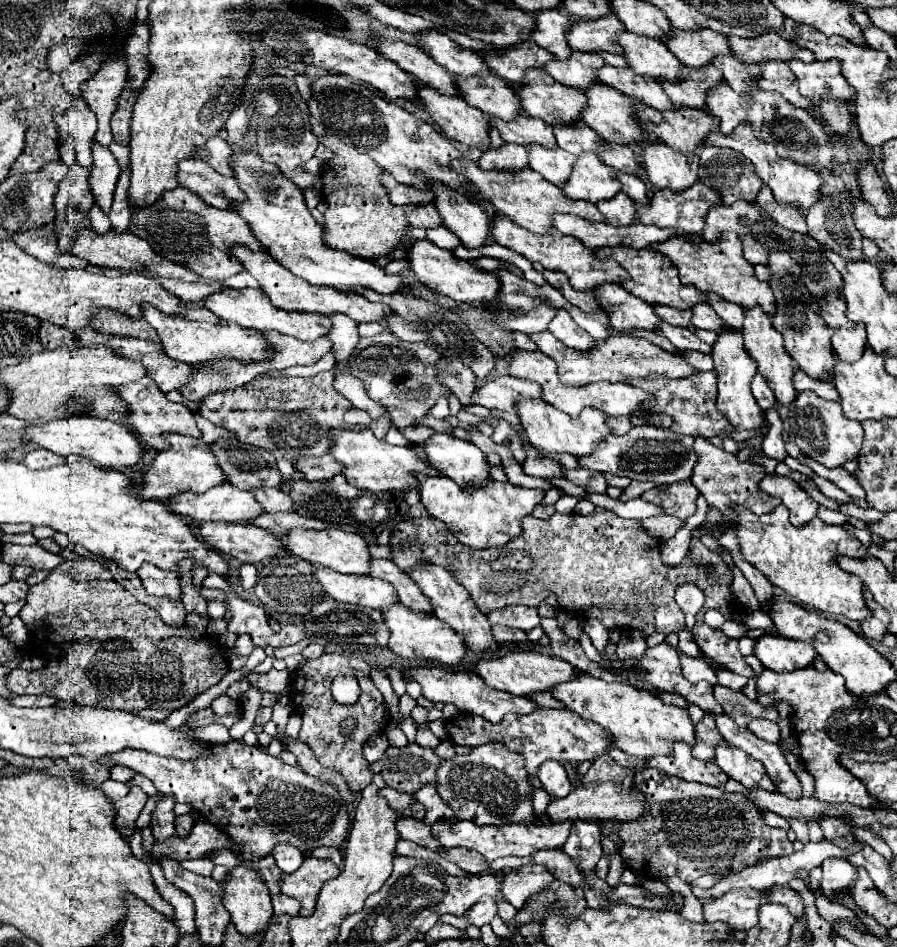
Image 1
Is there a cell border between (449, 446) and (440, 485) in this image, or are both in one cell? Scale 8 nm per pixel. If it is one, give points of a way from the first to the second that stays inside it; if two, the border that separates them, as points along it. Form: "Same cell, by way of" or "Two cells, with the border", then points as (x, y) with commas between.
Two cells, with the border (441, 475), (454, 480), (462, 488), (483, 486), (491, 479)

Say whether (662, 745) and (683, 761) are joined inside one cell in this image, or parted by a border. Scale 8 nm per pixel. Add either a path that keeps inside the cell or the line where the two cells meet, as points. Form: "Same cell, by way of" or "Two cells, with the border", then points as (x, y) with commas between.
Two cells, with the border (647, 759), (655, 758), (658, 756), (671, 756), (671, 753), (674, 753), (674, 744), (680, 742), (688, 743), (691, 745)

